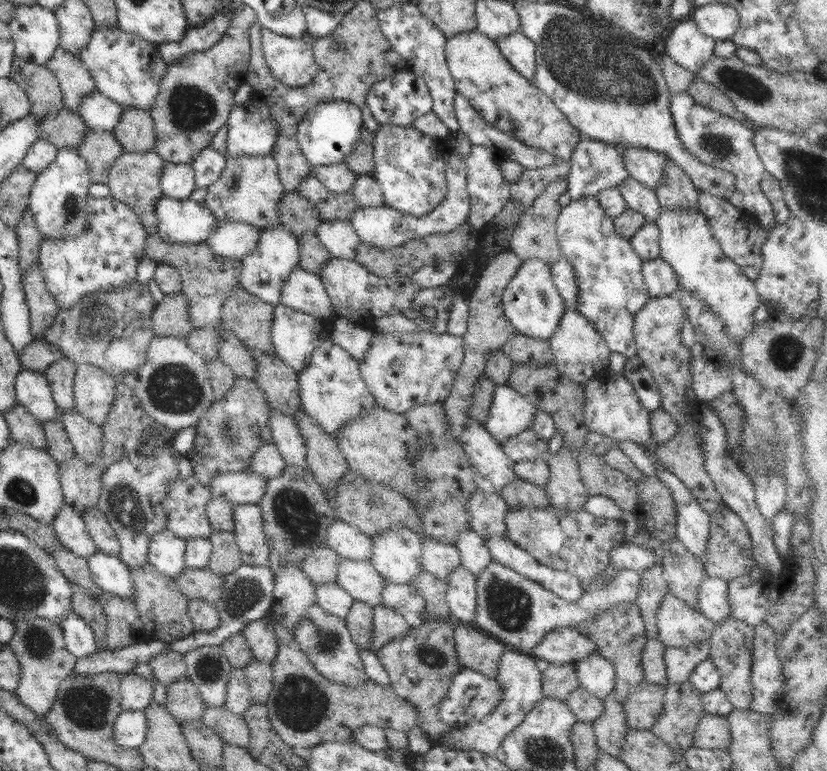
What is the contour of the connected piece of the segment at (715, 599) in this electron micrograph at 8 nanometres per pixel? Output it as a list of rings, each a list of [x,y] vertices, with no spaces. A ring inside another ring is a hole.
[[[707,575],[699,586],[698,610],[714,624],[720,624],[731,616],[727,592],[725,580]]]

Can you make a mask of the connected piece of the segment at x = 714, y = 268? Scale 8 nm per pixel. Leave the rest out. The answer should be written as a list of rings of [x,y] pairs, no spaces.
[[[662,210],[655,224],[659,229],[659,258],[674,270],[679,287],[688,289],[710,307],[727,324],[726,336],[741,346],[746,335],[754,330],[756,321],[752,314],[761,305],[755,282],[727,258],[706,218],[699,212]]]

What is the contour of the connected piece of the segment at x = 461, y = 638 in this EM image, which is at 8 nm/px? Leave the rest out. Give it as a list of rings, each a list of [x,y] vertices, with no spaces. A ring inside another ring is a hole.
[[[456,623],[454,638],[460,666],[495,679],[501,656],[509,647],[470,624]]]

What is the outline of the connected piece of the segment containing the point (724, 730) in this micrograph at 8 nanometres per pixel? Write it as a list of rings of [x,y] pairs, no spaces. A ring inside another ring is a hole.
[[[707,714],[696,726],[693,747],[708,750],[728,750],[731,734],[726,717]]]

